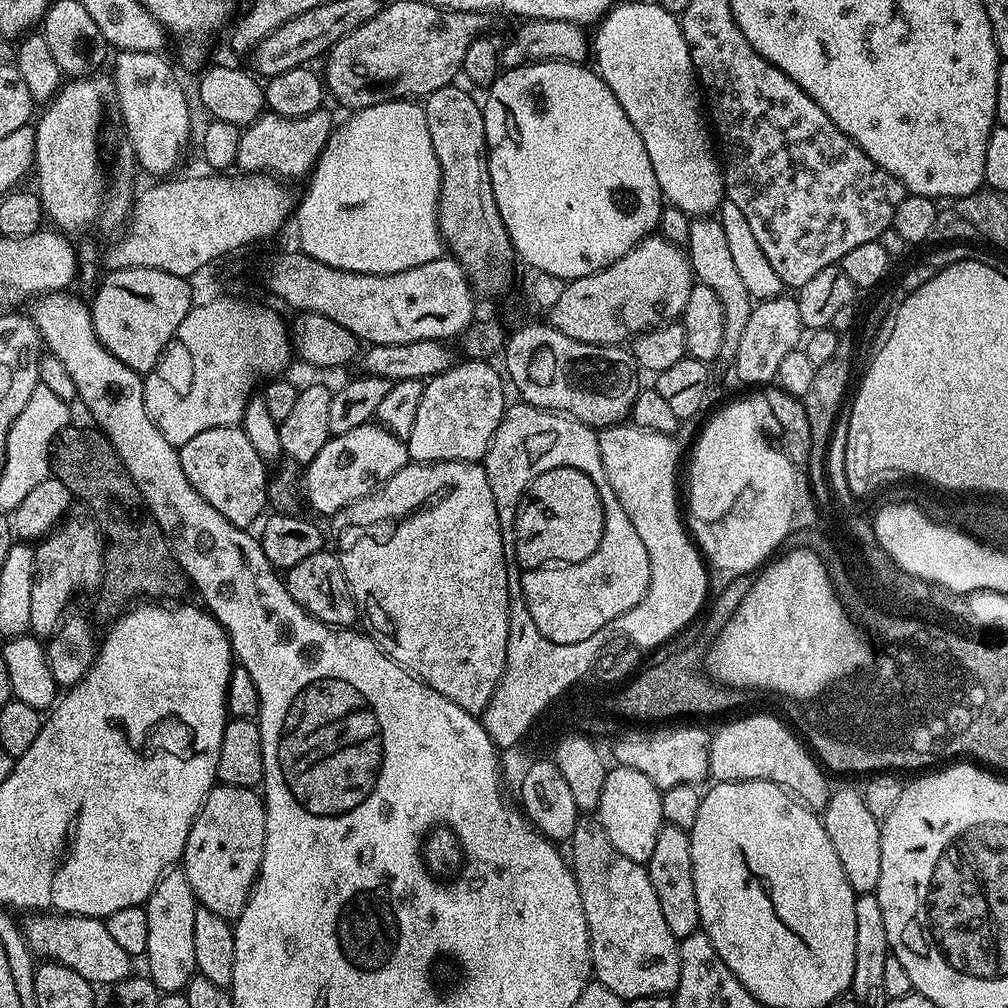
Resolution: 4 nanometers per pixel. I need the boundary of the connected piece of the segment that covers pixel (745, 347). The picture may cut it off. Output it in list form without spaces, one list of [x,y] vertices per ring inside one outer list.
[[[762,300],[753,307],[750,322],[742,334],[742,342],[734,346],[736,376],[744,384],[768,384],[776,380],[779,367],[791,352],[801,347],[802,325],[796,300]]]

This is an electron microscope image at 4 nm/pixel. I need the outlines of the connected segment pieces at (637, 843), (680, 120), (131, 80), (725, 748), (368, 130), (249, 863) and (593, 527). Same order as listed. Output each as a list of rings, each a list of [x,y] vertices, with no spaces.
[[[613,767],[605,775],[604,789],[598,809],[600,825],[606,830],[610,842],[626,858],[647,865],[650,854],[654,854],[654,844],[658,842],[658,834],[664,824],[662,814],[661,789],[646,778],[646,774],[638,774],[638,770]]]
[[[651,2],[651,4],[617,5],[608,13],[604,20],[600,22],[595,32],[590,40],[590,52],[594,57],[595,71],[606,82],[606,86],[610,86],[610,90],[614,94],[614,98],[618,98],[622,110],[626,110],[626,118],[630,118],[634,130],[638,130],[638,134],[646,146],[646,154],[650,154],[650,166],[654,166],[654,178],[658,178],[661,196],[664,197],[665,201],[667,201],[671,207],[684,212],[689,218],[711,217],[726,199],[724,195],[724,173],[722,171],[721,161],[718,159],[717,149],[714,147],[713,137],[710,135],[709,125],[706,123],[706,112],[702,107],[702,92],[698,87],[696,71],[692,68],[692,59],[688,53],[688,43],[684,37],[684,29],[681,21],[657,2]]]
[[[120,52],[117,57],[116,93],[137,165],[156,176],[152,178],[164,178],[179,166],[192,132],[192,116],[188,113],[184,88],[175,70],[159,53]]]
[[[744,716],[741,720],[732,720],[720,733],[711,737],[708,746],[708,771],[716,782],[735,782],[738,780],[765,780],[774,782],[779,788],[799,800],[805,808],[820,814],[828,807],[829,777],[818,763],[815,755],[776,716]]]
[[[389,100],[386,104],[375,104],[373,108],[366,108],[355,113],[356,116],[353,120],[348,120],[344,125],[337,127],[332,133],[332,137],[326,142],[326,146],[322,150],[320,160],[316,163],[314,171],[311,173],[310,181],[312,185],[308,188],[308,193],[304,196],[304,201],[299,201],[298,211],[294,216],[294,224],[300,227],[300,244],[298,244],[299,251],[303,252],[305,256],[310,257],[312,260],[317,260],[320,264],[325,264],[328,268],[336,268],[339,272],[357,272],[360,275],[366,276],[394,276],[400,273],[410,271],[411,268],[418,268],[426,266],[434,262],[435,260],[441,259],[442,256],[442,237],[440,234],[440,163],[438,158],[434,154],[434,142],[430,142],[430,130],[426,126],[426,114],[424,113],[423,107],[419,103],[409,102],[406,100]]]
[[[229,784],[213,787],[204,799],[196,821],[192,823],[182,861],[182,871],[190,882],[190,890],[194,890],[199,907],[210,910],[229,922],[235,921],[242,914],[242,910],[248,904],[248,897],[252,895],[252,885],[255,884],[256,877],[260,875],[265,838],[266,814],[264,801],[259,791]]]
[[[550,470],[539,476],[526,496],[528,501],[519,505],[516,514],[516,553],[521,569],[580,564],[598,550],[604,530],[602,498],[582,470]]]

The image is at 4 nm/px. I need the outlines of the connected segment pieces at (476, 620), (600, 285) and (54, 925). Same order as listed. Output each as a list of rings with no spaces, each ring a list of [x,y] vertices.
[[[415,462],[409,463],[408,467],[403,468],[398,474],[394,474],[388,479],[385,484],[381,484],[376,491],[369,494],[366,498],[362,498],[357,504],[352,504],[350,507],[344,509],[342,513],[342,521],[344,525],[340,528],[340,537],[337,538],[335,547],[338,549],[340,557],[340,565],[346,574],[346,582],[348,589],[351,590],[353,598],[356,600],[356,606],[362,620],[368,623],[366,627],[367,635],[372,637],[373,642],[381,648],[389,658],[396,664],[400,664],[411,672],[417,680],[421,680],[423,684],[435,690],[438,694],[442,694],[446,698],[450,698],[450,702],[454,702],[458,706],[462,706],[462,710],[471,712],[473,714],[483,713],[484,709],[488,707],[488,703],[492,701],[492,696],[496,692],[496,688],[500,685],[500,679],[504,676],[506,670],[506,658],[508,657],[508,635],[510,634],[510,614],[508,613],[508,587],[506,586],[506,558],[502,550],[502,534],[500,533],[500,523],[498,522],[498,510],[496,509],[496,499],[492,493],[490,482],[486,478],[486,470],[483,463],[469,462],[466,464],[458,464],[448,462],[446,464],[417,464]]]
[[[654,234],[611,267],[571,281],[558,306],[550,310],[550,324],[579,344],[605,346],[631,341],[649,330],[679,321],[690,302],[693,283],[692,262],[685,249]]]
[[[32,914],[23,921],[22,929],[28,947],[37,957],[53,964],[61,964],[89,980],[93,986],[121,984],[133,975],[133,957],[114,943],[107,923],[94,916],[70,916],[67,914]]]

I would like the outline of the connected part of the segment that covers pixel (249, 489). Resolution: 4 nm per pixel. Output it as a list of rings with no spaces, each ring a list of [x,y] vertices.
[[[243,427],[211,428],[202,430],[190,438],[190,442],[179,445],[180,461],[186,478],[190,478],[190,486],[198,490],[222,518],[226,518],[234,526],[245,530],[251,529],[256,519],[261,519],[260,511],[268,504],[268,481],[266,462],[250,446],[250,438],[246,438]]]

